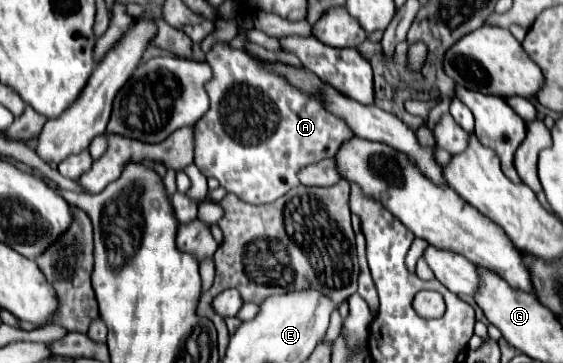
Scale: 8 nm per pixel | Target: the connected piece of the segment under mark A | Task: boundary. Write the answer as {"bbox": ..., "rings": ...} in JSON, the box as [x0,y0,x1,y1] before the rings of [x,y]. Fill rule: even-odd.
{"bbox":[194,43,352,205],"rings":[[[214,43],[206,53],[206,63],[212,69],[212,79],[206,83],[206,93],[210,97],[210,109],[202,119],[198,119],[194,129],[194,165],[204,177],[218,179],[226,193],[234,193],[238,199],[250,205],[272,203],[300,181],[296,173],[320,159],[334,157],[338,147],[352,137],[350,127],[330,115],[316,99],[302,95],[296,87],[286,83],[282,77],[268,75],[246,51],[232,49],[228,43]]]}

